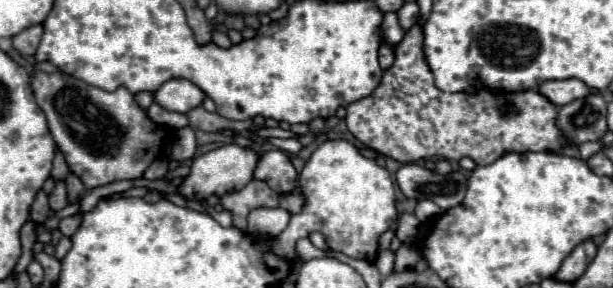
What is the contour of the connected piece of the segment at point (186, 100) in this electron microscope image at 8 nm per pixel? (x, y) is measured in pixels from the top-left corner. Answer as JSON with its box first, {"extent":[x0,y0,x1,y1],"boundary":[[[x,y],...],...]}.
{"extent":[155,79,205,113],"boundary":[[[171,79],[163,83],[159,91],[155,91],[155,101],[161,107],[177,113],[187,113],[199,107],[203,99],[205,99],[205,93],[187,79]]]}

